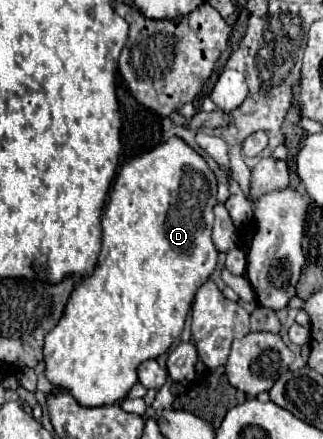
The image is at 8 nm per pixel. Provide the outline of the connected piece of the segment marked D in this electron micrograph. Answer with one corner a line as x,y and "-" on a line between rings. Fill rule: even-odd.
172,138
166,144
160,144
154,150
150,150
150,152
146,152
142,156
136,156
136,158
128,160
122,166
122,170
120,170
120,174
118,174
118,178
114,182
110,200
108,200
108,204
104,208
104,216
102,216
102,250
98,254
98,262
94,266
94,272
78,280
78,284
72,290
70,300
66,304
64,316
60,318
56,328
52,328
52,332
48,332
48,336
44,338
44,362
46,362
44,376
46,376
48,382
52,382
56,392
66,392
66,394
74,396
74,400
80,406
84,406
84,408
98,408
98,406
108,406
108,404
112,406
116,402
122,402
128,396
128,392
132,390
132,386
138,382
136,368
144,360
158,358
160,354
164,354
172,346
172,342
182,334
184,320
186,320
188,308
192,306
196,290
210,278
210,274
216,270
216,264
218,264
218,252
216,252
216,248
212,244
212,238
210,238
212,224
214,224
214,214
212,214
214,204
216,204
216,176
210,172
210,168
202,160
202,156
196,154
180,138

